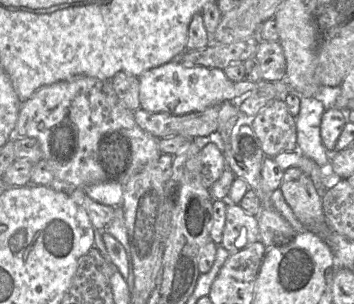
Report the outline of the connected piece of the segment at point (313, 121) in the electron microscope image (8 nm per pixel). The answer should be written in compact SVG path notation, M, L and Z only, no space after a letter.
M302 97L300 112L295 117L297 150L321 167L329 167L331 152L323 145L320 133L321 119L329 99Z

